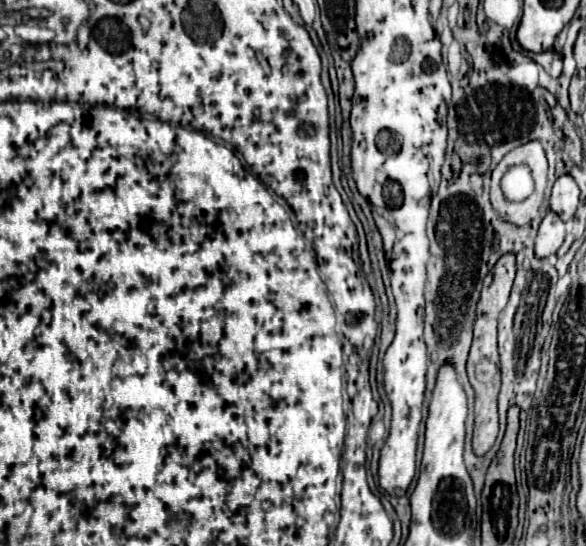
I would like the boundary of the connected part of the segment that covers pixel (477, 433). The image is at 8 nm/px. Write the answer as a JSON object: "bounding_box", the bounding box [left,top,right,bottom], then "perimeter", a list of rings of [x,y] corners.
{"bounding_box":[468,252,516,456],"perimeter":[[[512,252],[504,254],[496,266],[490,270],[490,274],[484,278],[482,286],[482,298],[478,302],[478,318],[474,326],[474,342],[468,358],[468,378],[470,384],[476,392],[476,404],[474,404],[474,414],[476,414],[476,424],[474,424],[474,438],[472,446],[478,456],[486,454],[496,436],[498,436],[498,392],[500,392],[500,356],[498,356],[498,340],[496,340],[496,326],[498,326],[498,314],[506,306],[510,288],[514,282],[516,274],[516,256]]]}

